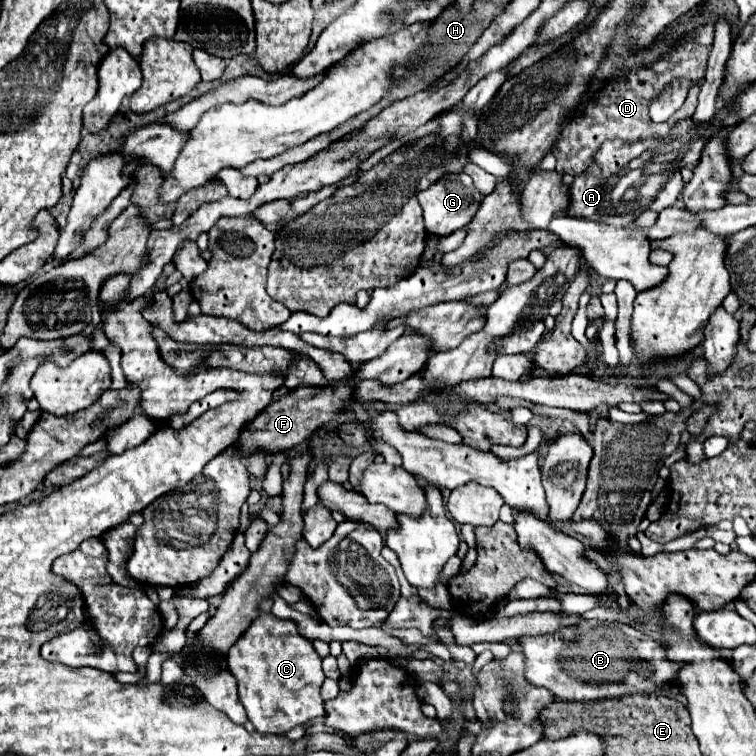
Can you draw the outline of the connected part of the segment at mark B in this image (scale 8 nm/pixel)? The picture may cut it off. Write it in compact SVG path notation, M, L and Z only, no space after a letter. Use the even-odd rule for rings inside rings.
M583 619L579 625L565 627L553 635L523 637L521 647L527 663L525 677L533 685L549 689L561 701L599 701L633 693L659 693L663 683L675 681L677 669L681 669L681 663L669 661L665 657L665 647L661 647L657 641L651 641L651 637L647 637L641 629L623 623L601 625L597 619Z

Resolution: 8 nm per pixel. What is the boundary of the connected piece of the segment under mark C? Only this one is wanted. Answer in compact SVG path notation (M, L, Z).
M263 613L251 621L227 653L227 665L239 683L239 699L259 733L283 735L295 725L325 715L321 685L325 681L321 657L313 643L299 635L295 621Z

